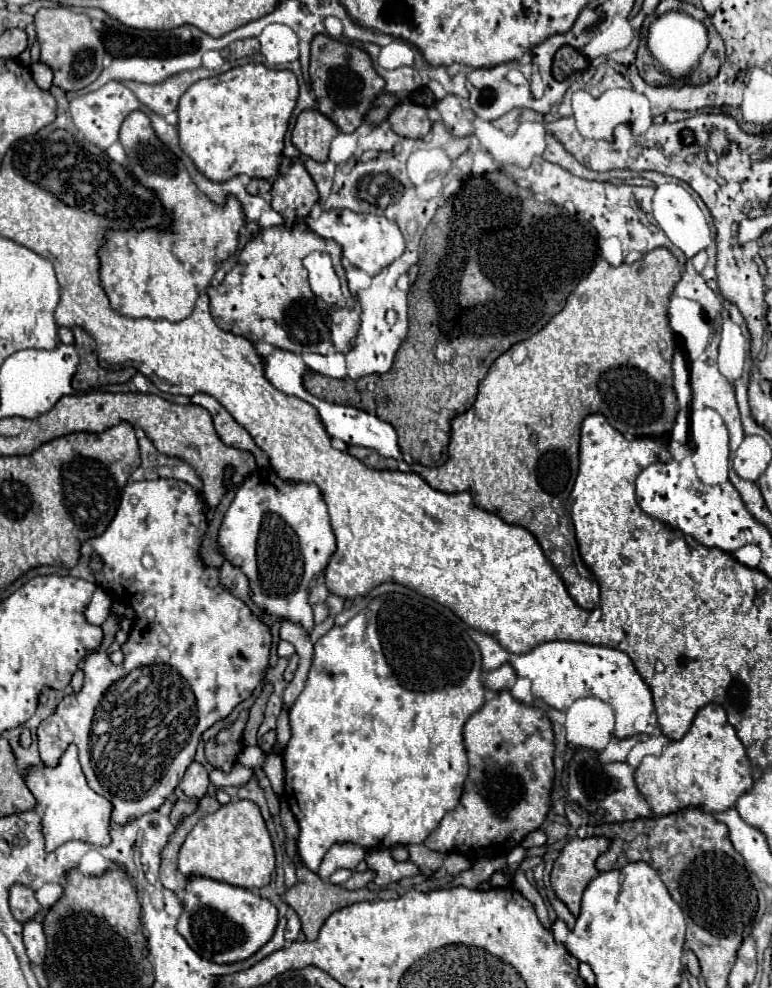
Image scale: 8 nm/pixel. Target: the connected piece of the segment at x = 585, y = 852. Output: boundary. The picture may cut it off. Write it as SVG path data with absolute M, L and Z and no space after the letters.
M573 837L563 847L551 871L551 885L557 897L569 907L569 911L577 917L581 907L581 895L591 879L599 875L595 869L595 861L601 853L609 849L609 841L605 837Z

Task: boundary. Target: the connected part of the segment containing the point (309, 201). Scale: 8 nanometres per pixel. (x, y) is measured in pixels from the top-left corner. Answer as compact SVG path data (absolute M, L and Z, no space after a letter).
M289 157L281 159L279 173L277 173L277 179L273 181L271 195L273 195L271 207L283 219L285 219L285 213L287 217L293 217L293 219L305 219L311 207L319 199L317 187L313 179L309 177L301 159L289 159Z

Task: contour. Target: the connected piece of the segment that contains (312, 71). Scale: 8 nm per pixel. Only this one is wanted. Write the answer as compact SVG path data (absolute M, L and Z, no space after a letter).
M315 35L311 41L311 65L309 65L309 75L311 75L311 89L315 93L317 99L317 109L329 117L343 133L353 133L361 123L365 113L369 111L373 99L383 91L385 81L375 73L373 63L369 59L369 55L353 45L343 45L327 35Z

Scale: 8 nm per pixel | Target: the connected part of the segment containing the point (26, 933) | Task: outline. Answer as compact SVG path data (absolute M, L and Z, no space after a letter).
M31 919L23 925L23 941L25 941L25 949L31 965L43 965L47 945L45 945L45 933L39 921Z

